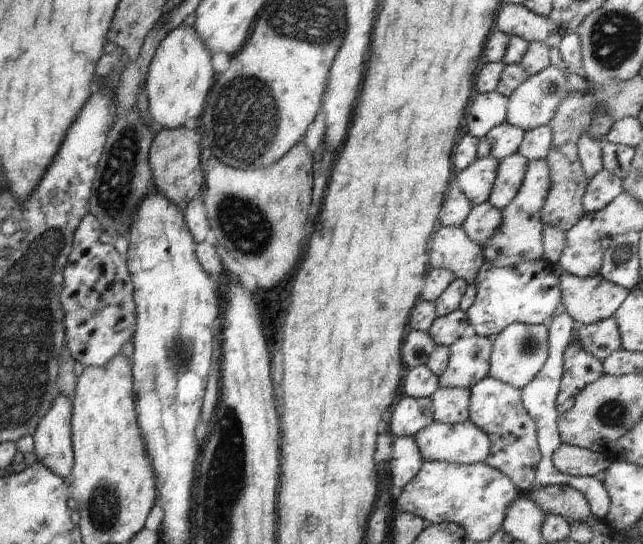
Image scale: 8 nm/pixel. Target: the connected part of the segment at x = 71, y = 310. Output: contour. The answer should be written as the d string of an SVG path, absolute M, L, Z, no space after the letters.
M88 214L76 230L72 251L67 259L63 273L63 290L60 296L63 307L63 326L66 346L75 362L85 367L105 366L112 358L122 354L122 346L134 337L137 324L137 311L133 300L133 281L127 268L126 259L112 244L101 244L99 237L103 232L98 220Z

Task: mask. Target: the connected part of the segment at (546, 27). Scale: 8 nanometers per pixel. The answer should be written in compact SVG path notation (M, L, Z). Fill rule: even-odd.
M503 3L497 14L495 30L529 43L549 45L556 43L558 37L563 35L549 17L540 16L524 5Z

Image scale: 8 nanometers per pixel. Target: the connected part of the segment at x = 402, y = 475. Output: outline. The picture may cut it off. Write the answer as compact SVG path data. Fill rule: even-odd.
M398 437L392 448L394 452L392 452L392 460L388 462L388 468L394 491L398 492L414 478L415 474L418 474L425 460L418 450L414 437Z

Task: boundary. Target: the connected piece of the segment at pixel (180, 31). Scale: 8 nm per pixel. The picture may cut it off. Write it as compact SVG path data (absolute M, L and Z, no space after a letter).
M181 24L170 31L160 42L145 81L149 110L155 126L160 129L175 130L186 127L188 120L200 120L206 98L215 86L216 75L209 51L194 28Z

